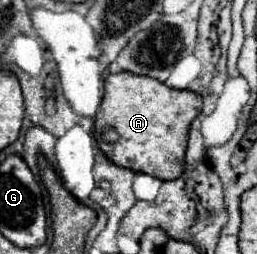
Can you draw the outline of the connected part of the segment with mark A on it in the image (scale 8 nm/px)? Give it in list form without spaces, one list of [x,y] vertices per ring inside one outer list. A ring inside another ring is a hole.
[[[115,73],[105,79],[105,95],[95,113],[93,135],[97,147],[119,167],[153,175],[157,179],[177,179],[183,167],[183,155],[187,149],[187,133],[193,119],[199,115],[201,97],[193,91],[169,89],[165,83],[135,75]],[[105,127],[113,127],[119,135],[115,143],[103,139]]]

